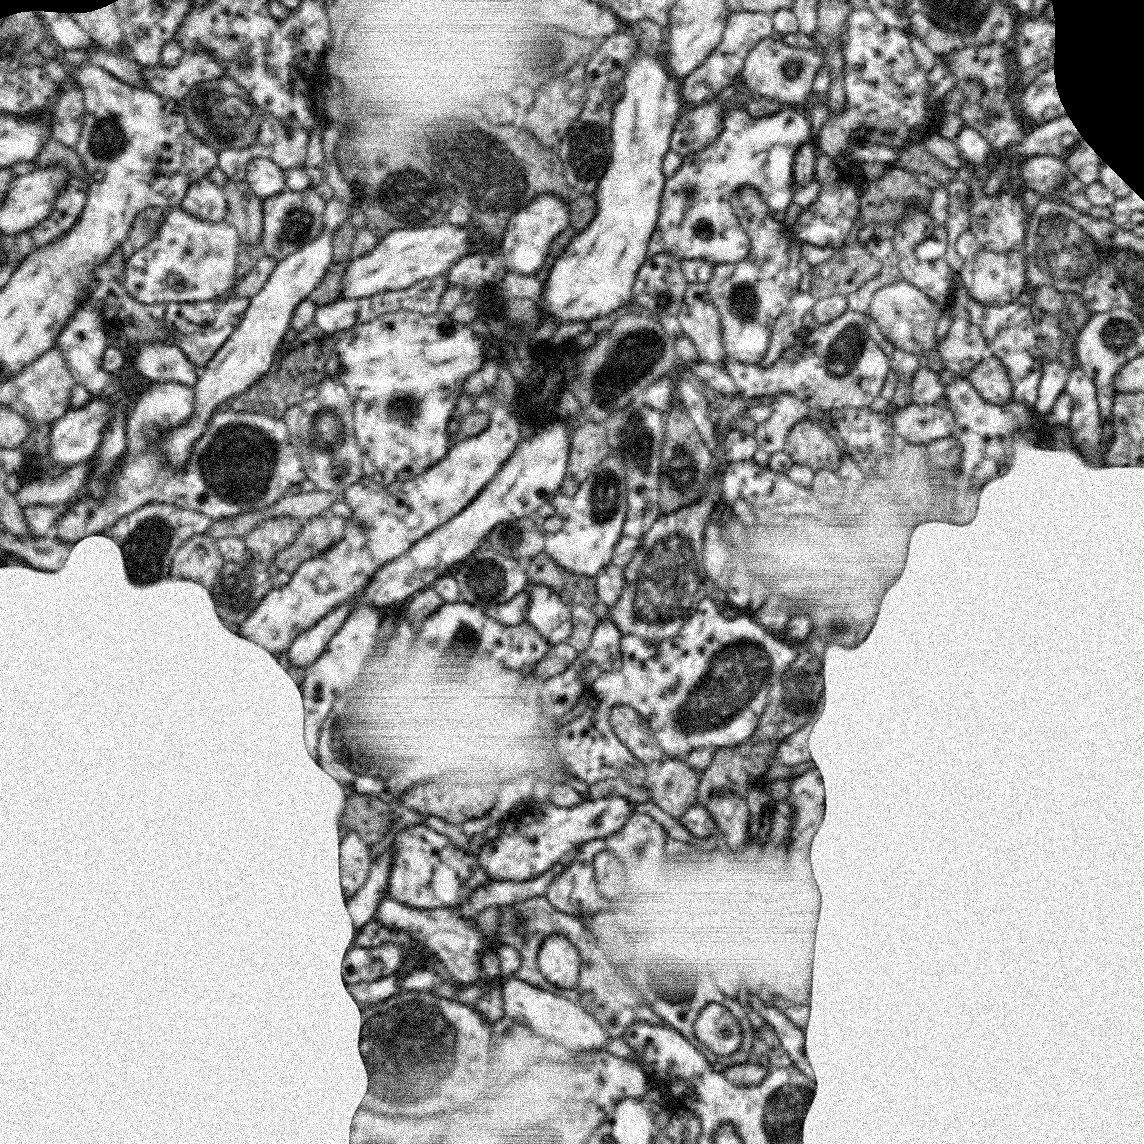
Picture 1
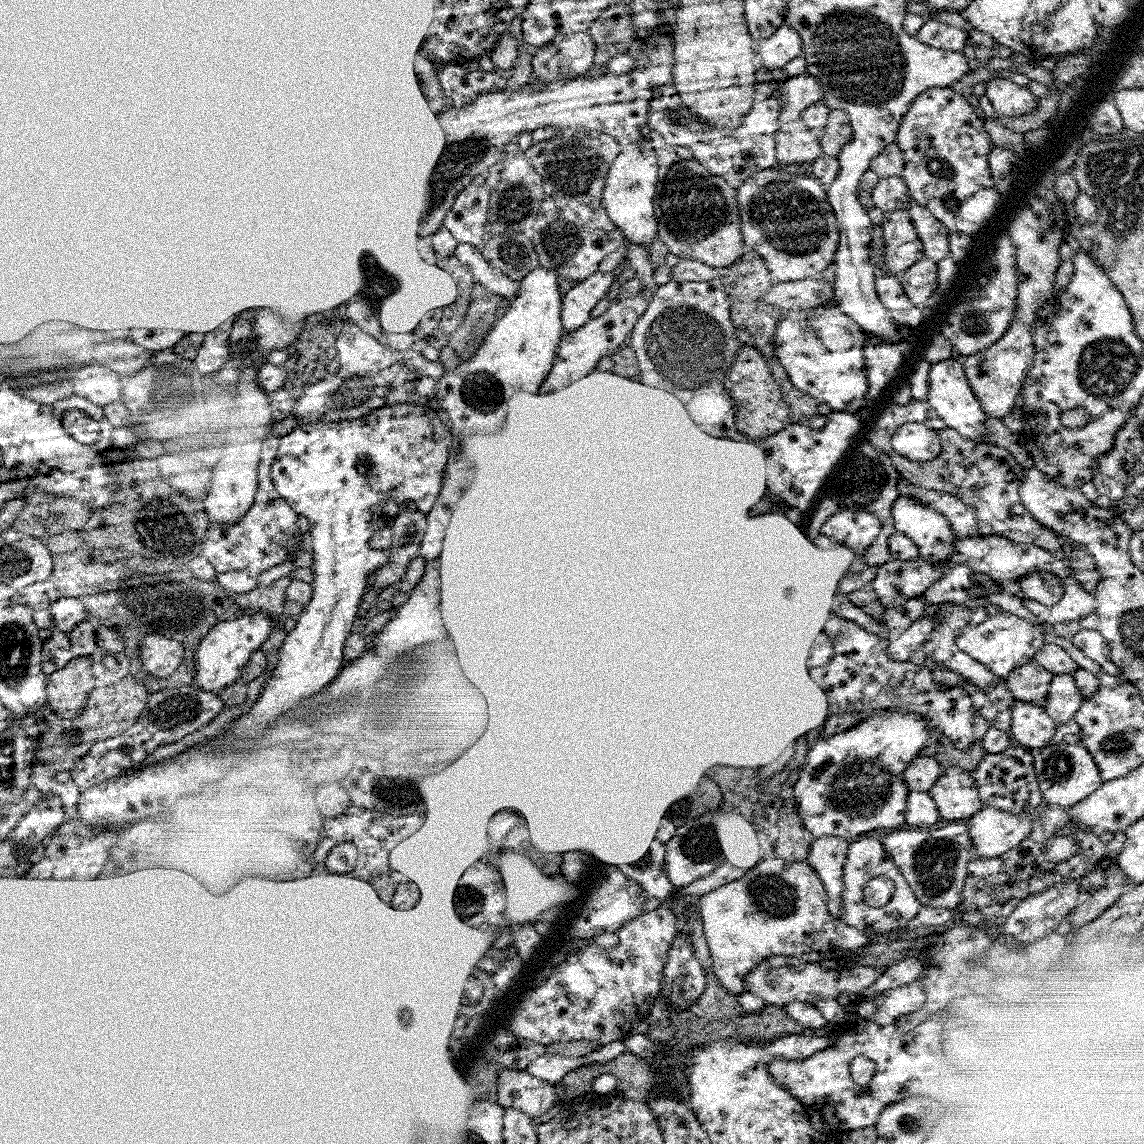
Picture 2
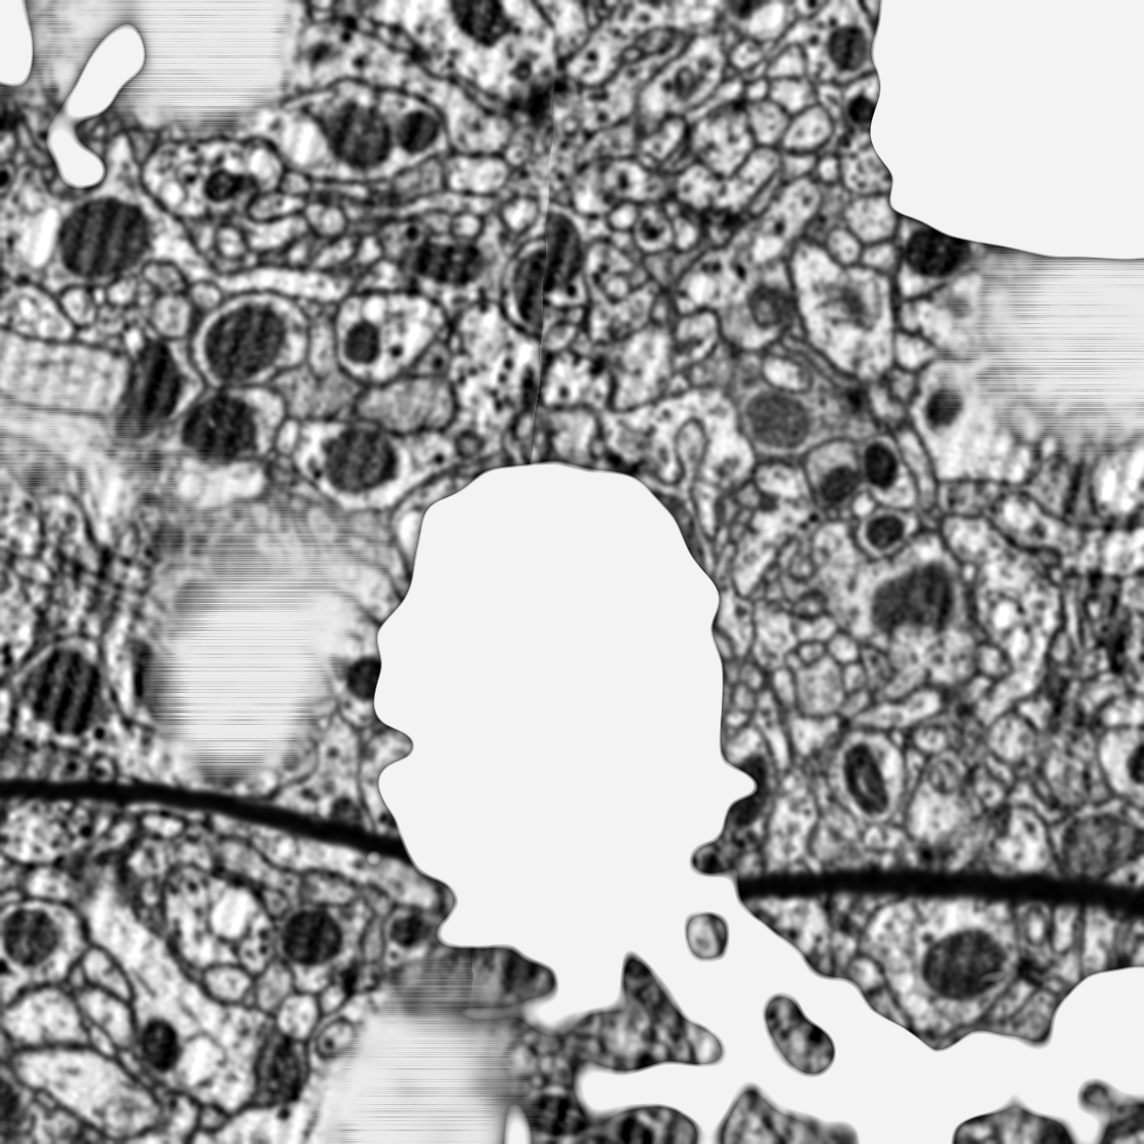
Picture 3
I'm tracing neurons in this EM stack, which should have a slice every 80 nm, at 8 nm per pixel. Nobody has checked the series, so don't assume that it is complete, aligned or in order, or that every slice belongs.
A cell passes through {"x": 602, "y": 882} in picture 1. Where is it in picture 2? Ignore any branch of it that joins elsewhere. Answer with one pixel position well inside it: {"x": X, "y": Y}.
{"x": 857, "y": 531}

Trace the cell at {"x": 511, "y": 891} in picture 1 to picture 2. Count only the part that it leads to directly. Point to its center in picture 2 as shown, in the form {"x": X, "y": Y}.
{"x": 883, "y": 358}

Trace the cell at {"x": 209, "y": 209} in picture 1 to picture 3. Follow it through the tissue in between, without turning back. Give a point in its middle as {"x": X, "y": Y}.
{"x": 229, "y": 982}

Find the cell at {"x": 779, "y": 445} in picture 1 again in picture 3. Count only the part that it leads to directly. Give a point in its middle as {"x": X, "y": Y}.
{"x": 807, "y": 734}

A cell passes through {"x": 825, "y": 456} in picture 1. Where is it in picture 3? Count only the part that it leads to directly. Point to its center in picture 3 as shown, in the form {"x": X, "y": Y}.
{"x": 819, "y": 691}

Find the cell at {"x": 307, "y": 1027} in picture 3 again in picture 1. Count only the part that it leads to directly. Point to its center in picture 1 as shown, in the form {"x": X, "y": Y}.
{"x": 265, "y": 179}

